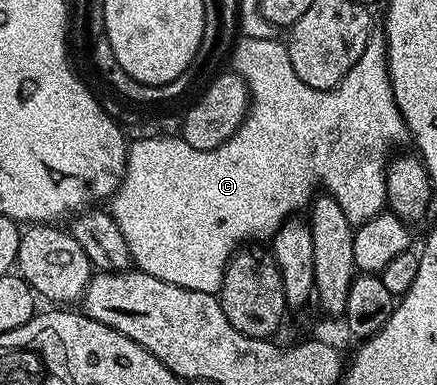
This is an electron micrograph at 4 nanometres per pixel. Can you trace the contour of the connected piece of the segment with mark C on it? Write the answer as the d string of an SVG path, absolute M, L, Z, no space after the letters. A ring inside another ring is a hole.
M382 35L371 36L368 47L364 47L364 55L356 59L356 67L344 75L344 79L336 89L317 89L308 87L296 71L292 71L292 59L288 55L285 44L281 40L269 37L268 39L252 39L242 37L232 49L234 55L233 72L246 80L246 89L250 93L250 108L246 111L246 117L240 123L240 127L232 136L220 147L200 151L192 147L187 141L179 139L177 136L169 137L139 137L129 142L126 151L126 173L122 177L122 182L118 185L118 190L114 193L108 205L108 212L114 218L116 227L120 227L120 235L124 235L124 243L128 243L128 251L133 264L139 270L156 279L164 279L164 283L176 283L176 287L188 287L192 291L204 291L205 293L217 294L222 287L224 271L226 265L234 255L234 250L245 246L253 237L273 238L281 225L286 224L295 215L307 208L311 204L316 191L312 189L312 183L323 181L322 185L329 196L340 203L340 211L350 221L351 225L357 227L363 225L368 219L372 219L376 214L383 212L386 204L385 182L378 181L372 183L373 169L371 167L370 137L399 137L404 133L404 122L402 113L398 110L398 105L394 101L394 92L390 86L390 72L386 66L386 38Z

